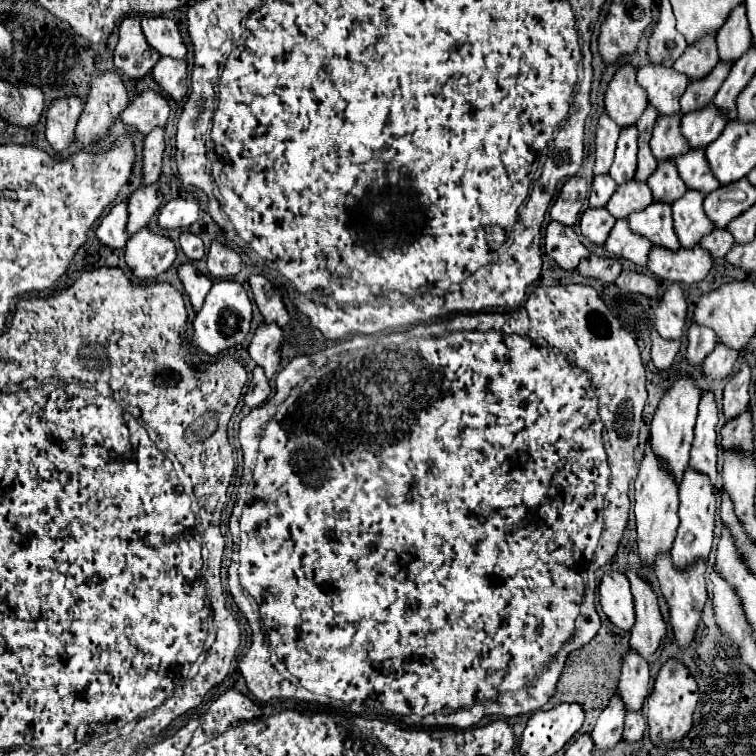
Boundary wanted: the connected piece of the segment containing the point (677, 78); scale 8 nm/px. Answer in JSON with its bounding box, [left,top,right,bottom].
[637,63,689,115]

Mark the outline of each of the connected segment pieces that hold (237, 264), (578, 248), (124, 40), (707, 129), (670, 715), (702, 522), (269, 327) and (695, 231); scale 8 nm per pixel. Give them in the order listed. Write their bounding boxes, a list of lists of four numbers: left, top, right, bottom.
[[207,241,241,279],[545,221,589,269],[115,15,159,79],[681,103,727,147],[647,659,699,743],[671,465,715,567],[249,323,283,379],[673,189,715,247]]

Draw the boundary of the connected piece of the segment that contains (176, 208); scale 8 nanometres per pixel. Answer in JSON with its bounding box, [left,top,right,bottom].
[159,197,199,229]

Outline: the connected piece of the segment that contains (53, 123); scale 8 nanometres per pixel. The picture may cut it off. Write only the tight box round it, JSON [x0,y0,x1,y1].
[47,95,83,153]

